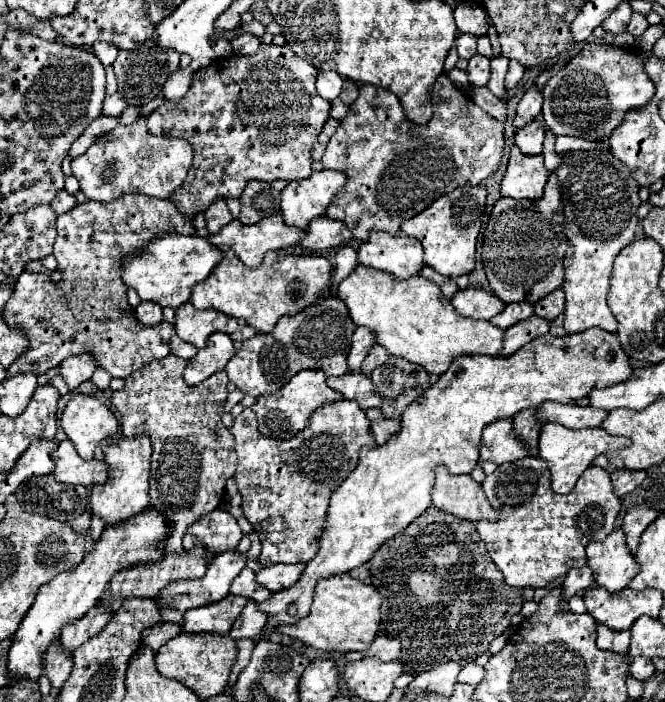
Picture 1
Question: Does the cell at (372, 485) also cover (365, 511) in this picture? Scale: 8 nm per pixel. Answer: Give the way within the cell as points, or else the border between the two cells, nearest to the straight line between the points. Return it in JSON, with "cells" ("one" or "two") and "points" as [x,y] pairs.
{"cells":"one","points":[[365,497]]}

